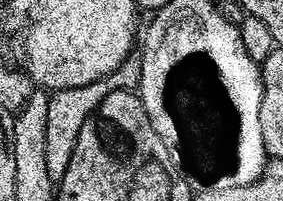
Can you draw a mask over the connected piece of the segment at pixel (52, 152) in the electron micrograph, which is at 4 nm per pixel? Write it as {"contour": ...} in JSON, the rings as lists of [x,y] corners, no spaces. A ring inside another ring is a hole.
{"contour":[[[130,57],[115,69],[114,73],[96,82],[91,82],[90,85],[74,86],[72,89],[58,90],[49,94],[45,157],[51,179],[59,181],[65,175],[78,133],[81,132],[81,125],[93,116],[109,93],[117,90],[133,90],[139,86],[139,82],[140,62],[137,58]]]}

